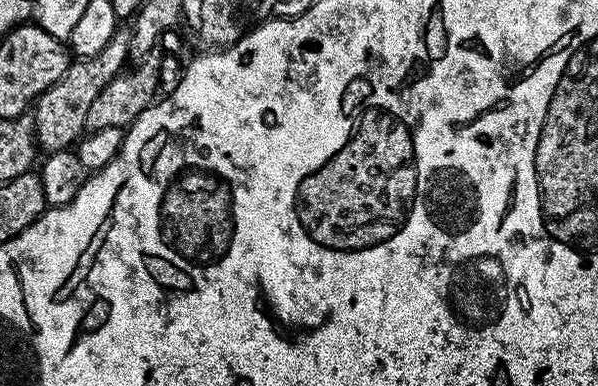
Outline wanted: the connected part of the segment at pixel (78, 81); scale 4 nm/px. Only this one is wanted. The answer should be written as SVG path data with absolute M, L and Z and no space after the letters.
M120 27L114 32L112 39L108 39L108 44L104 51L100 51L100 55L71 60L65 75L38 97L32 116L34 140L39 150L46 149L47 154L52 154L57 149L70 149L87 132L88 107L92 107L96 95L100 95L100 91L108 87L113 77L118 76L127 66L130 34L129 28Z

